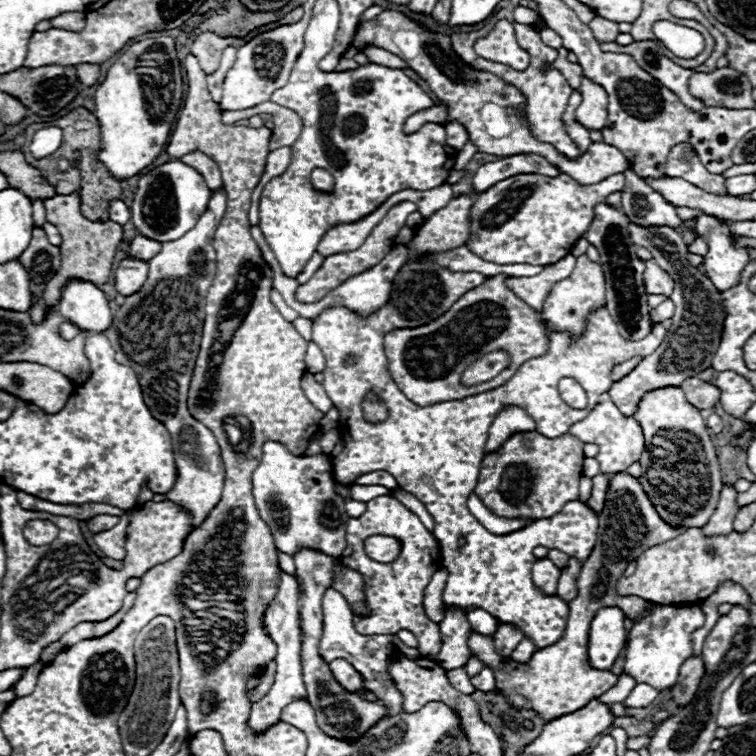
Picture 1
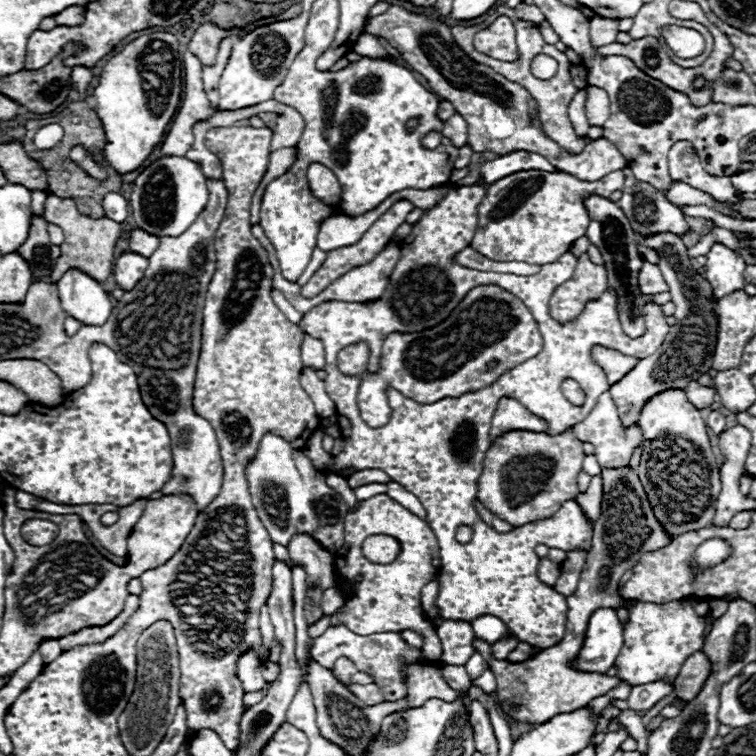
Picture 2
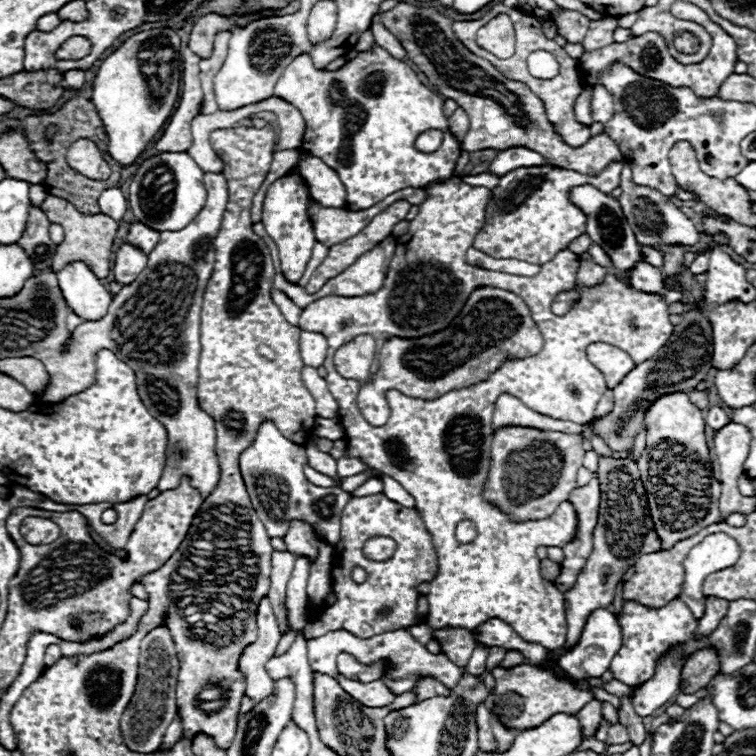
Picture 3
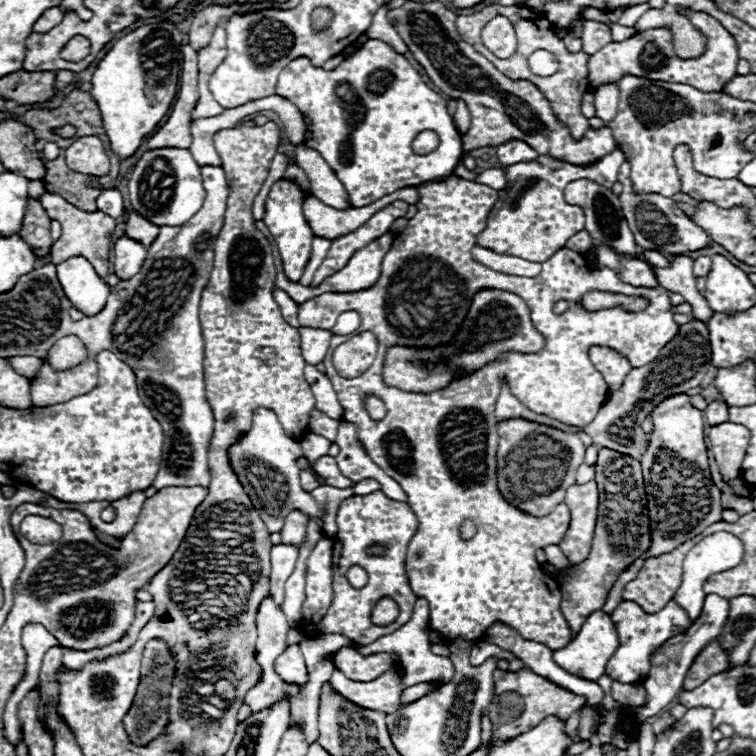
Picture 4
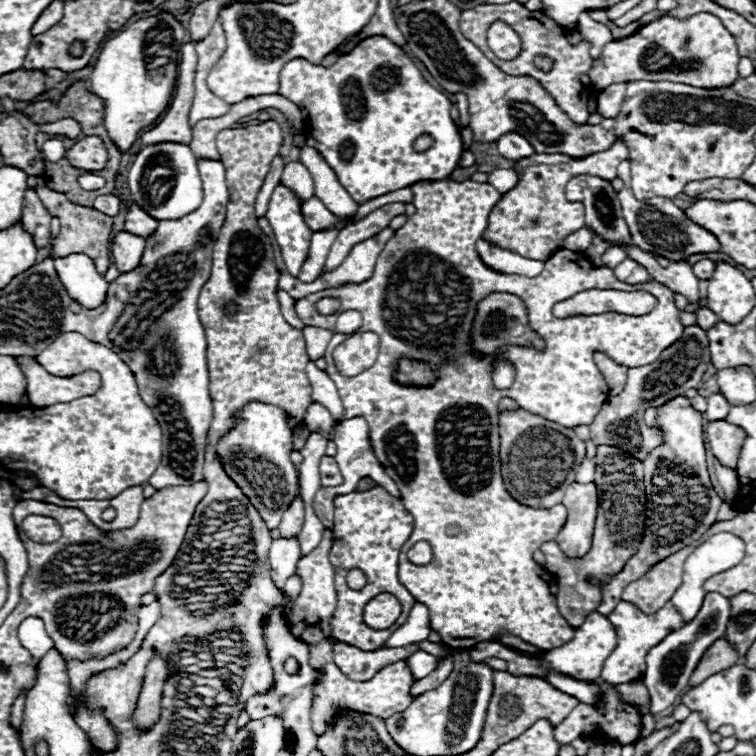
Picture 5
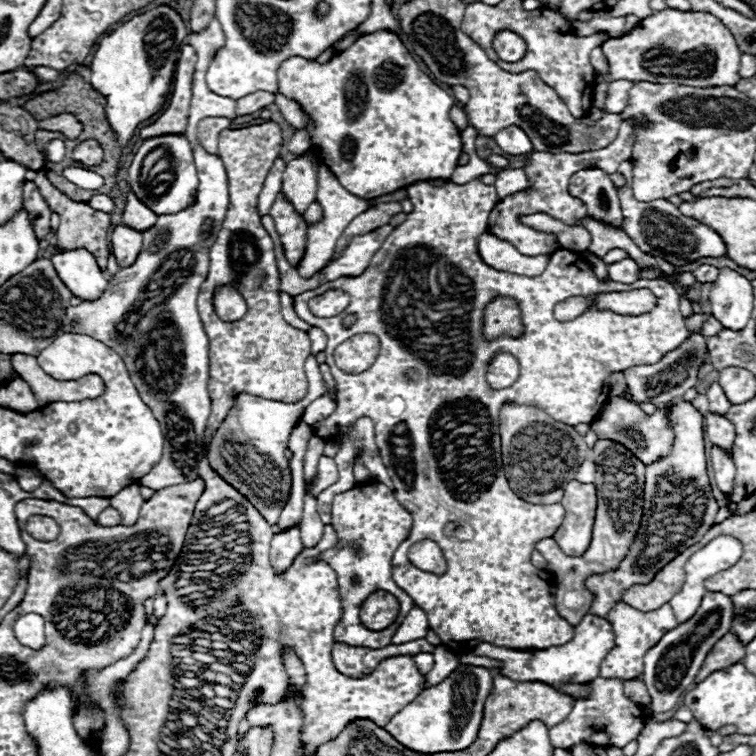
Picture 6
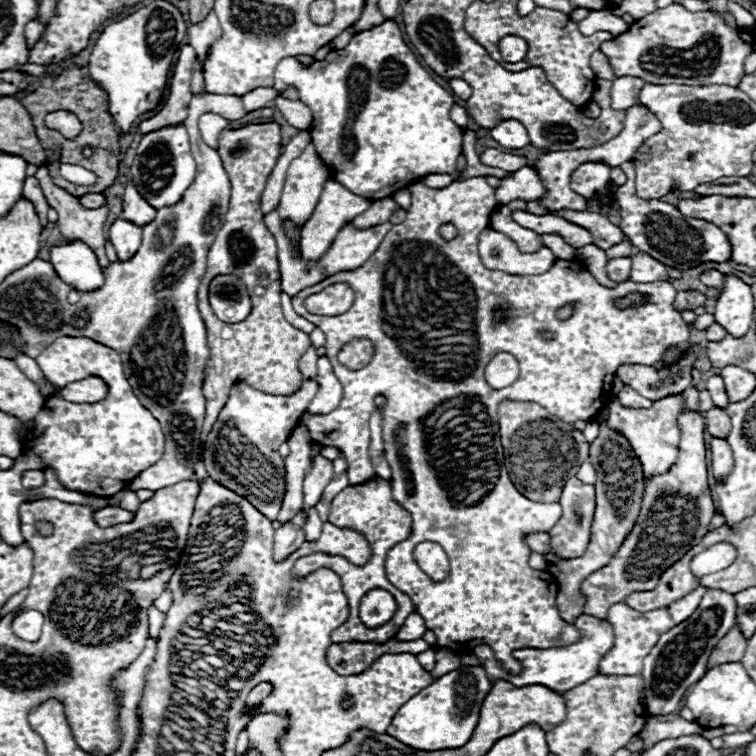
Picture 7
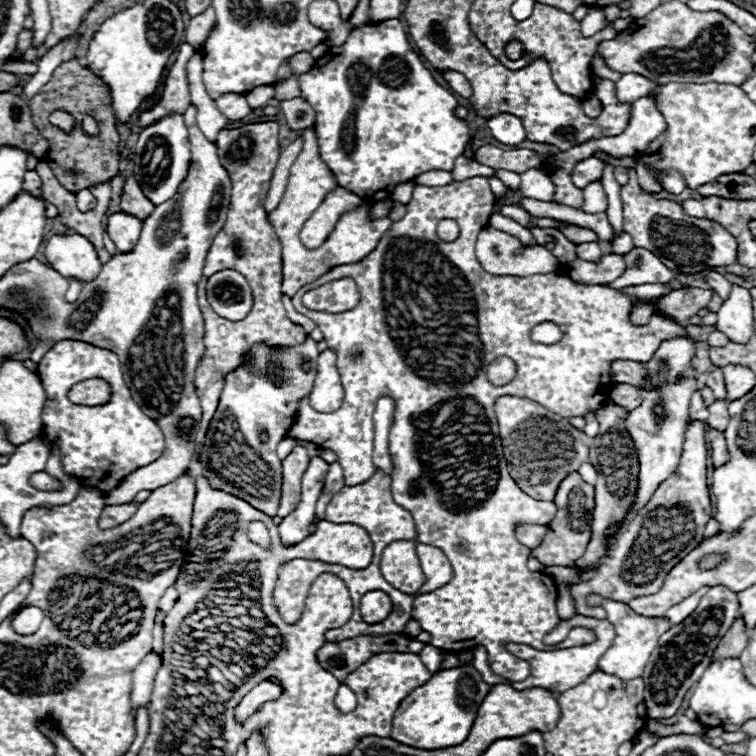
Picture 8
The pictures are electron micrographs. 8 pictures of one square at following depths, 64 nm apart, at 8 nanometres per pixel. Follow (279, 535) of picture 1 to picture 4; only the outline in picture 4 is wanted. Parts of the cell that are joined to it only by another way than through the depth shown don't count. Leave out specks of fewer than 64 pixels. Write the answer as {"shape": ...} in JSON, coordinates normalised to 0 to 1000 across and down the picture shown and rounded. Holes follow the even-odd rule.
{"shape":[[[339,542],[333,569],[310,593],[310,616],[312,616],[312,627],[315,627],[325,653],[331,656],[336,672],[341,675],[341,680],[357,706],[373,701],[376,688],[386,675],[397,675],[407,685],[421,688],[423,701],[431,709],[442,712],[442,706],[447,704],[444,680],[447,680],[450,664],[463,659],[466,653],[485,655],[503,648],[503,640],[495,634],[481,634],[468,643],[468,648],[466,646],[450,648],[450,646],[439,646],[439,643],[426,643],[426,646],[415,646],[413,651],[405,651],[397,640],[397,619],[392,614],[392,608],[397,603],[402,603],[397,587],[392,587],[392,582],[386,582],[376,574],[362,545]]]}

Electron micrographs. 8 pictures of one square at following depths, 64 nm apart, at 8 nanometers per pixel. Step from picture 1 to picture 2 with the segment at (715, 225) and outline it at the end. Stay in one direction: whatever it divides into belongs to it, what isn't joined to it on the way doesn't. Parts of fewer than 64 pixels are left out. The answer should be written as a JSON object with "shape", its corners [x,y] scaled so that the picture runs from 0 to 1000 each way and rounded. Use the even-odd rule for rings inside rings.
{"shape":[[[947,320],[947,323],[942,323],[934,341],[937,344],[931,352],[931,365],[934,365],[934,370],[939,370],[947,397],[987,378],[987,373],[981,368],[987,347],[976,333]]]}

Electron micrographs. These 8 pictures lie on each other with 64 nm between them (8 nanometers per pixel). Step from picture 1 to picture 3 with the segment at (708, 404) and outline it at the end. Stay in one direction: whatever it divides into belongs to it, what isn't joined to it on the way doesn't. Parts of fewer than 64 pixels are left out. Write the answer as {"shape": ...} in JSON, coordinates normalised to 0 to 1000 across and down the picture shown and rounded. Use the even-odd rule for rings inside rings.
{"shape":[[[915,513],[915,516],[910,516],[910,524],[913,524],[913,532],[921,537],[921,540],[937,540],[937,521],[934,521],[934,516],[921,516],[921,513]]]}

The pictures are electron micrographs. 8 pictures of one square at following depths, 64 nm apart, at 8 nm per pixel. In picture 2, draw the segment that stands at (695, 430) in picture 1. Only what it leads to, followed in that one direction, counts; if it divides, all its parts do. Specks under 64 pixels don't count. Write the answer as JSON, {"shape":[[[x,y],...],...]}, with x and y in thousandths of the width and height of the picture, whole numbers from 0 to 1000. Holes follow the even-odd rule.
{"shape":[[[878,516],[862,524],[852,534],[844,561],[852,574],[852,593],[849,593],[849,606],[841,624],[857,653],[860,669],[870,690],[886,704],[889,712],[899,709],[902,704],[913,704],[918,698],[939,696],[939,688],[944,685],[944,677],[947,677],[947,659],[952,653],[952,622],[939,590],[934,561],[926,550],[926,542],[910,532],[905,516]]]}

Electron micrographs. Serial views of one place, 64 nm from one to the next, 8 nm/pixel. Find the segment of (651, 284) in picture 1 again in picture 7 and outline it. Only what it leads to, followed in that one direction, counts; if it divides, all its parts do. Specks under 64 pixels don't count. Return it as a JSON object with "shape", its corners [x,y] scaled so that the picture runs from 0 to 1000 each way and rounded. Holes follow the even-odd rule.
{"shape":[[[812,341],[812,344],[804,344],[802,349],[804,368],[812,373],[828,373],[833,368],[833,357],[836,357],[833,341]]]}

